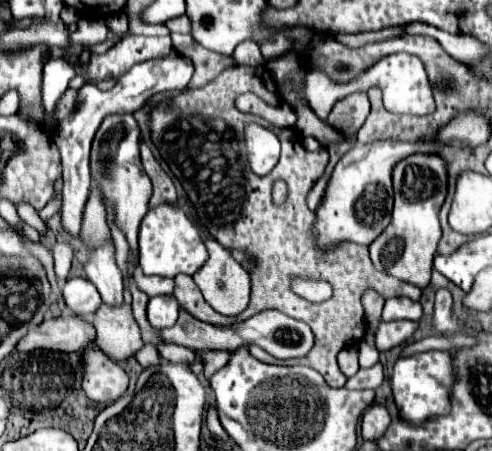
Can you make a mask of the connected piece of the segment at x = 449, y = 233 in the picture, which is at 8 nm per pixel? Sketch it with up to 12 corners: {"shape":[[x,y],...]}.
{"shape":[[448,191],[440,209],[442,239],[438,245],[440,255],[454,253],[472,237],[456,233],[448,225],[454,191]]}

